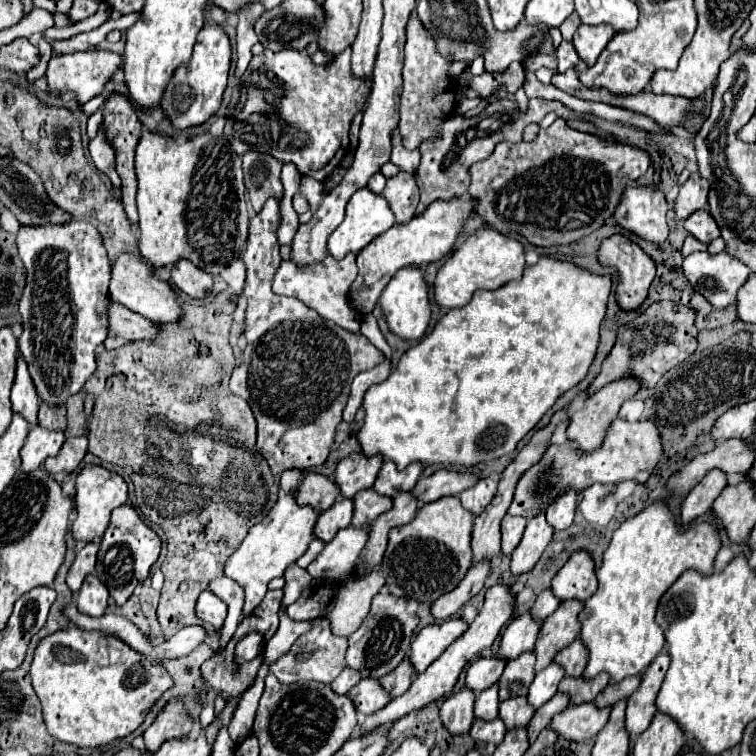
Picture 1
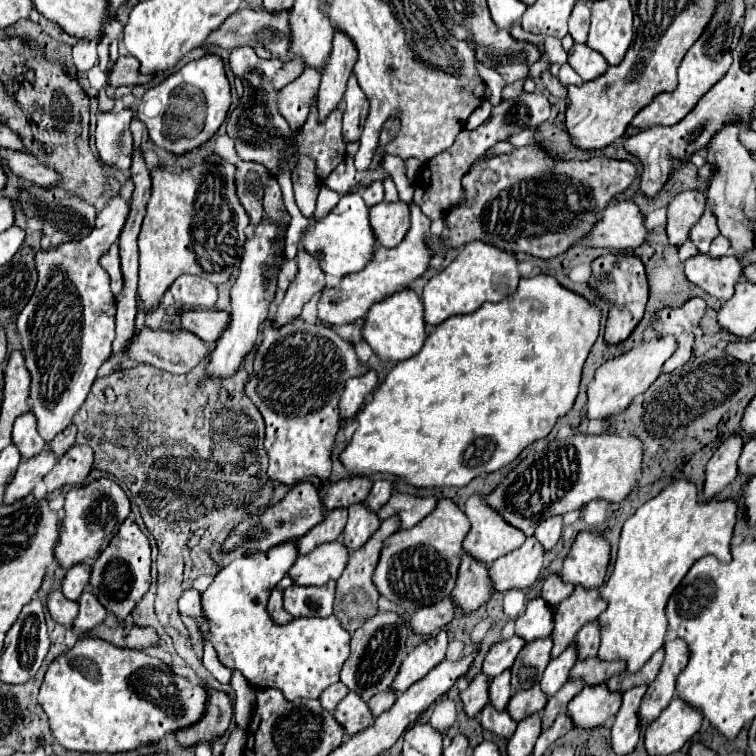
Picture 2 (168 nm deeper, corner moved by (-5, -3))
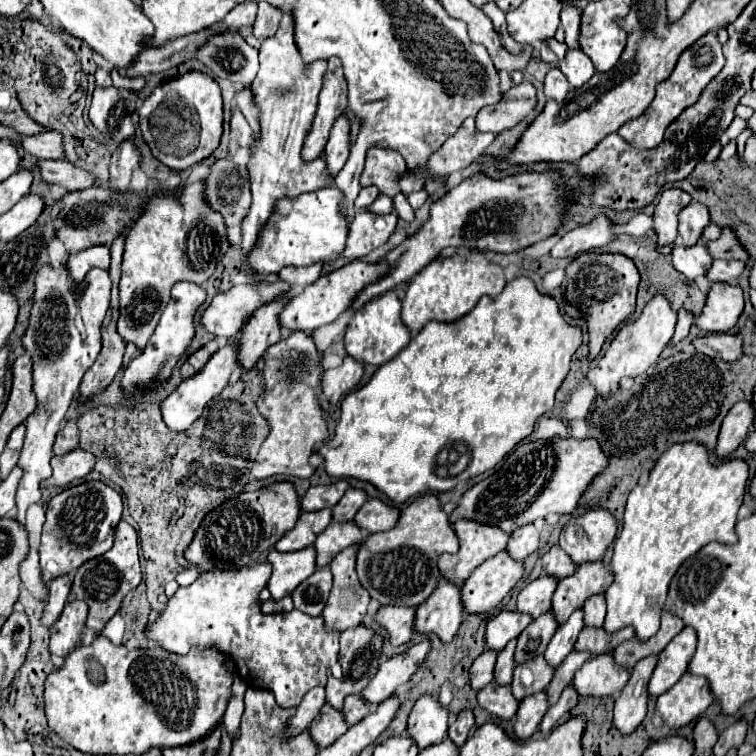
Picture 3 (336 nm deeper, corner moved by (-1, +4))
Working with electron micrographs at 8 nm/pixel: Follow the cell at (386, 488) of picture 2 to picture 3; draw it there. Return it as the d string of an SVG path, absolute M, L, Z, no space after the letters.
M349 489L339 505L333 507L333 519L335 521L351 521L359 507L367 501L367 493L363 489Z

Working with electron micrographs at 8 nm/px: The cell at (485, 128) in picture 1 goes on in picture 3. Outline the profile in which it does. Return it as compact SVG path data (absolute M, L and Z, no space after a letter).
M525 81L521 85L513 85L507 93L503 93L497 105L487 105L477 113L477 131L493 131L501 133L505 129L521 123L529 113L537 107L535 87Z

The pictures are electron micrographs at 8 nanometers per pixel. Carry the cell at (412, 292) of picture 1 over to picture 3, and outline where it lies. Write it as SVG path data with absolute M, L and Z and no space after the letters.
M395 291L383 293L379 299L367 303L361 311L355 313L355 319L349 323L345 333L345 349L353 359L361 359L363 363L383 365L391 361L401 349L411 341L411 331L403 325L401 319L401 299Z

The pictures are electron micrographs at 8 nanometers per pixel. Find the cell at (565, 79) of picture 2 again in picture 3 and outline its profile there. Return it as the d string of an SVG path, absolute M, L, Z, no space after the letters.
M553 67L545 77L545 95L561 101L563 97L567 97L567 93L569 93L567 77L563 77L563 71L559 67Z

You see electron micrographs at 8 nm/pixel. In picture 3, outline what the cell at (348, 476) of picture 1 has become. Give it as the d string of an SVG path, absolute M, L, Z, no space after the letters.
M339 479L331 485L317 485L311 487L305 497L301 499L303 511L317 511L317 509L325 509L325 507L333 507L341 501L341 497L345 495L345 491L349 489L349 481Z

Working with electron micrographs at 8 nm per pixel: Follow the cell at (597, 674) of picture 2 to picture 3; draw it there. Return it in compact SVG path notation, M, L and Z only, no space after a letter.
M585 627L579 633L579 639L575 643L575 651L589 651L591 655L603 655L615 651L623 641L629 641L633 637L633 629L621 629L613 635L605 633L603 629L589 629Z

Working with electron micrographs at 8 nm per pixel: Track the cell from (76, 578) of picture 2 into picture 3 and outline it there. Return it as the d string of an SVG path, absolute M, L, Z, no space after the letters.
M57 577L55 581L49 583L49 599L45 605L45 613L43 613L43 625L49 627L53 621L59 619L59 613L63 611L65 603L67 603L67 595L71 593L71 581L73 577Z

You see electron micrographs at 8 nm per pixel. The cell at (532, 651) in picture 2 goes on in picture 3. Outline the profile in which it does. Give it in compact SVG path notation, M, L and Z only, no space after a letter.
M551 611L533 619L531 625L517 639L515 665L521 665L523 661L531 661L531 657L541 655L551 637L555 635L555 631L557 631L557 621Z

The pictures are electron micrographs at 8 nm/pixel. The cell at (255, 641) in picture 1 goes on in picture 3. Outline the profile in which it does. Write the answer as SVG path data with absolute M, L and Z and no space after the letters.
M255 561L251 567L221 571L213 569L201 573L197 581L187 587L179 587L177 593L169 599L167 609L159 615L155 623L147 625L147 637L153 641L161 641L167 651L177 655L189 653L191 647L199 649L217 649L233 659L239 677L245 681L247 687L261 687L269 689L281 707L297 707L303 695L313 687L325 687L329 669L339 657L339 635L331 633L323 625L323 617L309 617L297 609L283 614L268 614L261 611L259 593L267 585L267 577L271 575L271 563Z

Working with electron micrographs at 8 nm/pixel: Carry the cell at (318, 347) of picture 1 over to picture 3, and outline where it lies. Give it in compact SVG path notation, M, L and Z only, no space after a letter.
M293 331L287 339L281 339L267 349L261 369L265 387L257 405L269 423L269 435L259 449L251 477L267 479L273 475L297 475L309 479L315 473L315 467L309 465L309 457L329 439L323 407L315 391L319 387L319 377L323 377L321 359L323 355L317 351L309 331Z

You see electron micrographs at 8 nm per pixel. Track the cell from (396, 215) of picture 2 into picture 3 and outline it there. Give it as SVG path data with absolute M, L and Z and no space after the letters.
M367 209L355 211L355 221L351 223L347 245L341 257L361 259L369 255L375 247L387 243L387 239L397 227L397 221L399 221L397 213L377 215Z

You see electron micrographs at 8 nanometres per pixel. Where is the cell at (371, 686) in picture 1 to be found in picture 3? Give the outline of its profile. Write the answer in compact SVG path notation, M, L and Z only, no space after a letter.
M323 705L321 713L315 717L315 721L309 727L311 737L315 737L315 743L319 747L331 745L335 739L339 739L343 733L347 733L347 729L349 729L349 725L347 725L347 721L343 721L343 713L339 709L335 709L333 705Z

